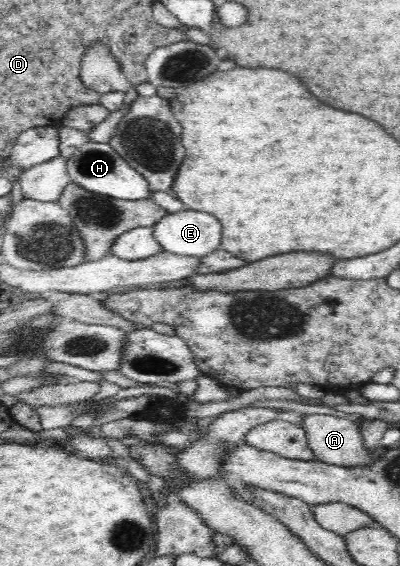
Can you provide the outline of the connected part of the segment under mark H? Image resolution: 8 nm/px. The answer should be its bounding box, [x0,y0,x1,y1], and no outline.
[67,143,149,200]

